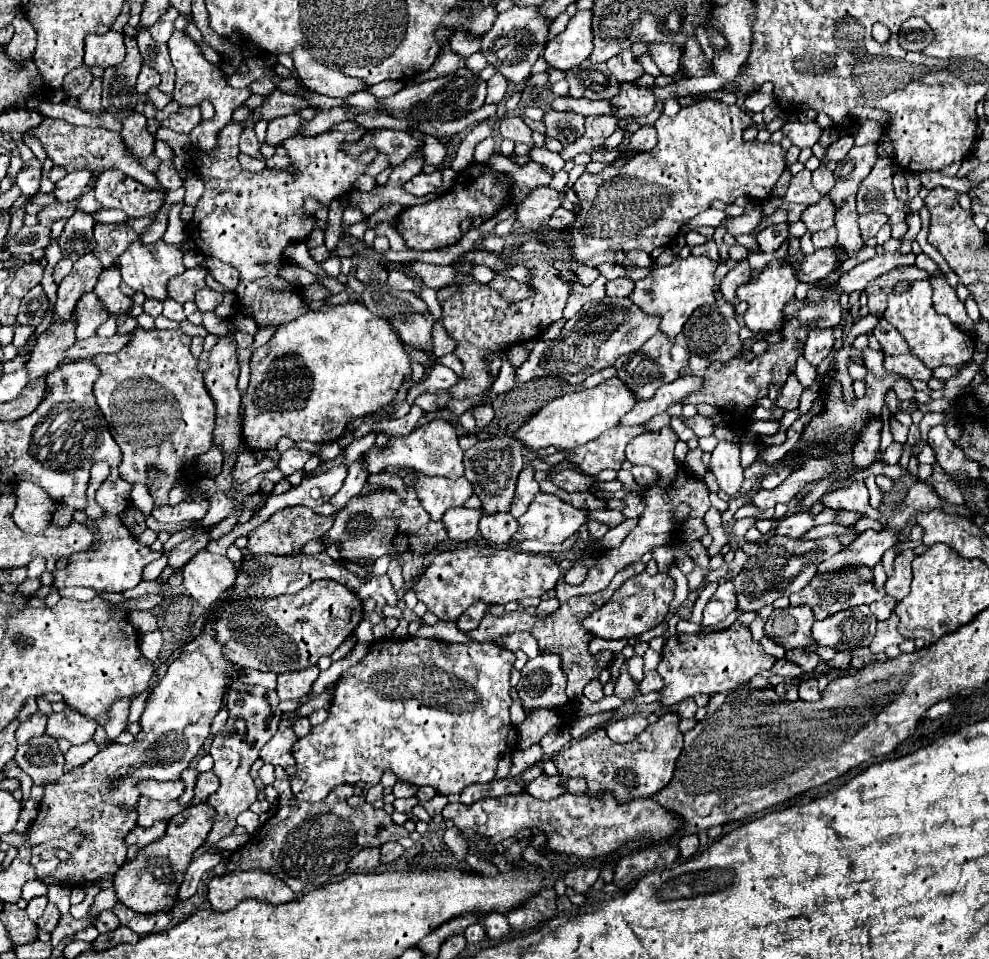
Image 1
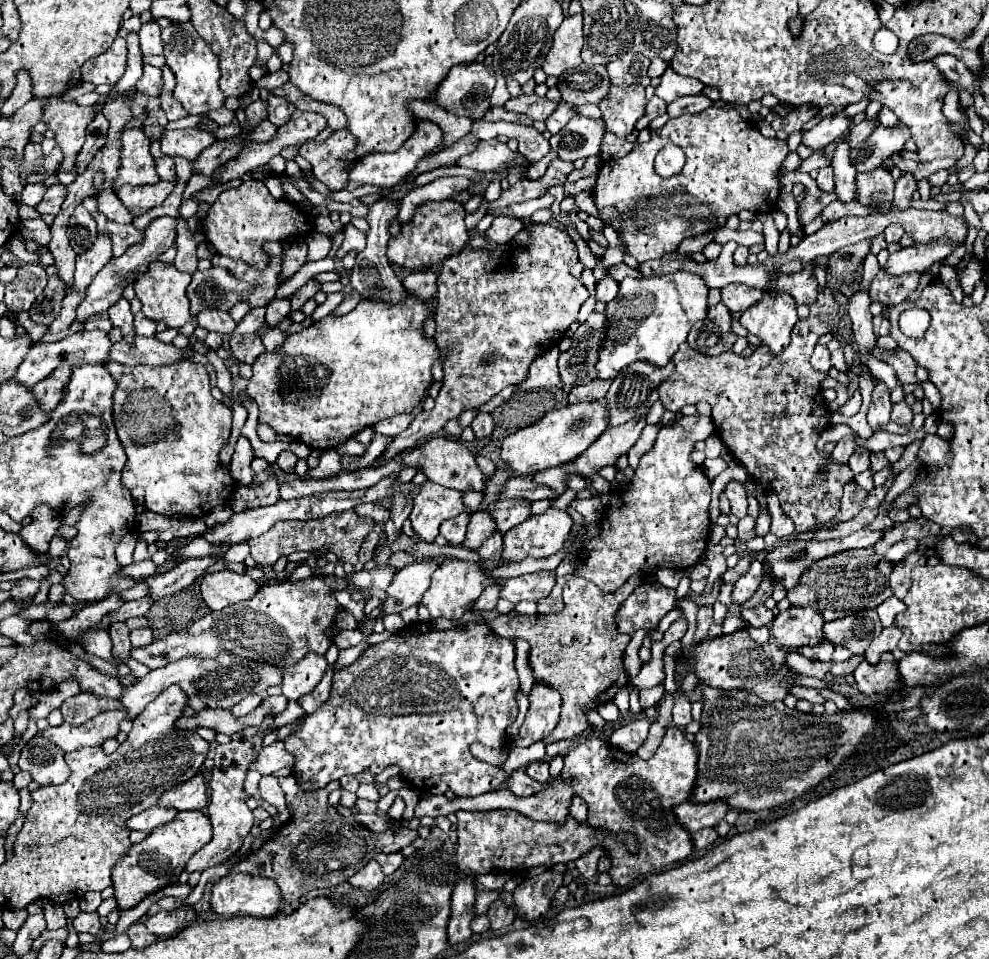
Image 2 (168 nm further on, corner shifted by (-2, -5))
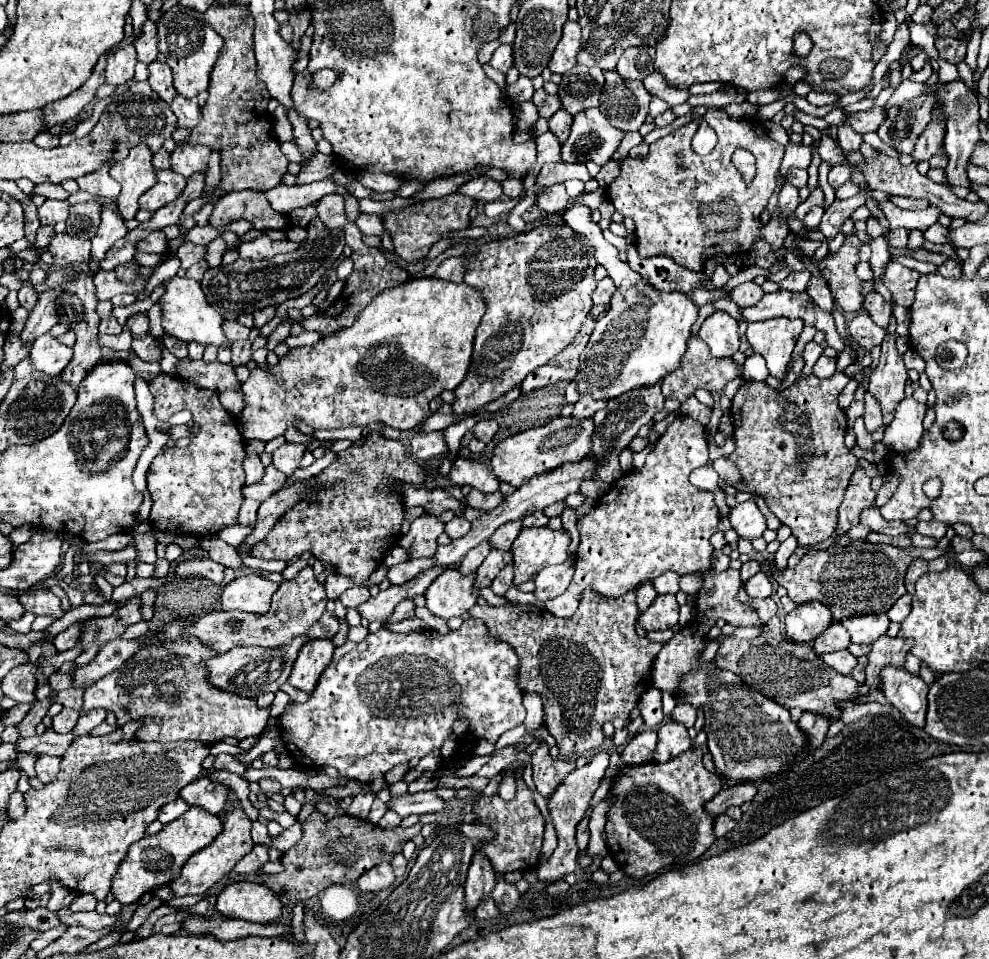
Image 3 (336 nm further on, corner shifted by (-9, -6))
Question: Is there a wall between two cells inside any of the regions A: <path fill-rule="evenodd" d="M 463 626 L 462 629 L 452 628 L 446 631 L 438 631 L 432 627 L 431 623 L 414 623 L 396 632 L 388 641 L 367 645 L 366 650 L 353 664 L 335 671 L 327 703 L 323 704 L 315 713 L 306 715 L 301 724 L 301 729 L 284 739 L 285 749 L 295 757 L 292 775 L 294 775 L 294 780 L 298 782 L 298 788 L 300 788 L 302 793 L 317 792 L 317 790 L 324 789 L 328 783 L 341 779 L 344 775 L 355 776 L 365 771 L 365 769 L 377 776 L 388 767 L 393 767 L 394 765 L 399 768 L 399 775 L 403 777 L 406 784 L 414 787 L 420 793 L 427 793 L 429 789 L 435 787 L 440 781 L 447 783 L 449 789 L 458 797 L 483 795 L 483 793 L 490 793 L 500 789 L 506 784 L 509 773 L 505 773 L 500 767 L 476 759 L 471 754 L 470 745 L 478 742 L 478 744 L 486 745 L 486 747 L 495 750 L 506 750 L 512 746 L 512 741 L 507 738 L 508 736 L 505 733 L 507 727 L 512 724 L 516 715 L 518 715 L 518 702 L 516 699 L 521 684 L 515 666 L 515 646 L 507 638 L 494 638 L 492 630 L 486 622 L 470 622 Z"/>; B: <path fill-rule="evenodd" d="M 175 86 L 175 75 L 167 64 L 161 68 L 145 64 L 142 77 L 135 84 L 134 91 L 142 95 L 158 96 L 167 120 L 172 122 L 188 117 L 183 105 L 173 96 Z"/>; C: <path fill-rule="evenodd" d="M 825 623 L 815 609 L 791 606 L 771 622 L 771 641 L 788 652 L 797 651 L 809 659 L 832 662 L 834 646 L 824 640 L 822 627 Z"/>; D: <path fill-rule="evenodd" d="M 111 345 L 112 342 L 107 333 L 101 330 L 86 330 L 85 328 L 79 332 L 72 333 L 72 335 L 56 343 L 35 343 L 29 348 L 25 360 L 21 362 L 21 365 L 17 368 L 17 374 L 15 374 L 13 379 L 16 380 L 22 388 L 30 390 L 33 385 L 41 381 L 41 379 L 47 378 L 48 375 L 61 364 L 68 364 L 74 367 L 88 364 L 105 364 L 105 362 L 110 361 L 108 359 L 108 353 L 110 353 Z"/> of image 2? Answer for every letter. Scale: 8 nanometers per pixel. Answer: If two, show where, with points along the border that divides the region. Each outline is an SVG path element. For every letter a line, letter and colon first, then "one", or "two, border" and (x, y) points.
A: one
B: two, border (160, 68), (163, 83), (158, 95)
C: two, border (823, 641), (814, 646), (801, 646), (795, 650)
D: one

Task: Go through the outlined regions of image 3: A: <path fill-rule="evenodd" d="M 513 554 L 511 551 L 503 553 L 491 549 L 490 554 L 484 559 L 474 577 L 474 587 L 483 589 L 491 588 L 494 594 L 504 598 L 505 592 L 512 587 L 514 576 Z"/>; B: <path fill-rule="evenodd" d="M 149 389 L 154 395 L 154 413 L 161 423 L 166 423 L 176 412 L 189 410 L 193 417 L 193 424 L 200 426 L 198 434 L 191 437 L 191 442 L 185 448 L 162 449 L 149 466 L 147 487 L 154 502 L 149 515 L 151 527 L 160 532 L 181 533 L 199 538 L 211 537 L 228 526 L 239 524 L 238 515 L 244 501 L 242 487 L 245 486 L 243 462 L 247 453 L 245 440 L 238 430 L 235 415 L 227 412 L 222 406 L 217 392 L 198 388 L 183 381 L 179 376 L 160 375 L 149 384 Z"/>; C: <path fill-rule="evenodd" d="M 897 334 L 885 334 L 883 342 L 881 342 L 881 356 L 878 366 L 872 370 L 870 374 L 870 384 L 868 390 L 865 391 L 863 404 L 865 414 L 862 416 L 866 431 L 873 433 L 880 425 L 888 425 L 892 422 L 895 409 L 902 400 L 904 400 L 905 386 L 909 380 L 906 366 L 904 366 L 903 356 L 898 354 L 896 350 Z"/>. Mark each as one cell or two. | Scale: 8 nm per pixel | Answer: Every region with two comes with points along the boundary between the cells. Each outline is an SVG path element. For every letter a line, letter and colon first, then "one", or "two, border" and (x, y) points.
A: two, border (511, 560), (493, 578), (489, 587)
B: one
C: two, border (866, 391), (879, 404), (883, 423)

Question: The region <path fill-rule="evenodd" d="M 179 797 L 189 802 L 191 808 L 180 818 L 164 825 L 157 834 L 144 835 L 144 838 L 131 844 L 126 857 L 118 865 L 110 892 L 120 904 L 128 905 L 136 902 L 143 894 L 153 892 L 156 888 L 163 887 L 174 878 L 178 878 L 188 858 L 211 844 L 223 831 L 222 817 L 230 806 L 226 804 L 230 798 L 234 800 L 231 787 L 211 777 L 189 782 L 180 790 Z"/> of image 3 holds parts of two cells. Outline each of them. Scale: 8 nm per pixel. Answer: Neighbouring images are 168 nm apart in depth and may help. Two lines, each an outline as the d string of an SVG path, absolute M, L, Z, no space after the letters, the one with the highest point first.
M200 778L189 782L184 789L180 790L179 797L189 802L191 806L204 808L204 810L224 816L230 805L228 800L234 800L231 787L228 787L223 781L215 778Z
M191 806L183 816L163 827L157 834L144 835L144 838L131 844L126 857L118 865L110 892L120 904L136 902L143 894L153 892L178 878L188 858L220 835L223 831L223 821L222 816L211 814L204 808Z

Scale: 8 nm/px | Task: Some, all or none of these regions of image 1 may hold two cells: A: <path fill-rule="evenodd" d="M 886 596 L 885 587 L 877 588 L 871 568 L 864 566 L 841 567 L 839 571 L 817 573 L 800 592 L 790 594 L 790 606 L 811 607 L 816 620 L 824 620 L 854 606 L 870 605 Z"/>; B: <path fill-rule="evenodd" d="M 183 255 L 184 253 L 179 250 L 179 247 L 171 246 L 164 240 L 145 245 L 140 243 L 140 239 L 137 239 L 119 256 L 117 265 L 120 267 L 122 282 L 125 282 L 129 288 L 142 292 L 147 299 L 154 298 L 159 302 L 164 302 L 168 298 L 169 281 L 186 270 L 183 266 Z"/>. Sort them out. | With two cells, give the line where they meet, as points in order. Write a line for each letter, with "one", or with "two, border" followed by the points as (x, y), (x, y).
A: one
B: one

